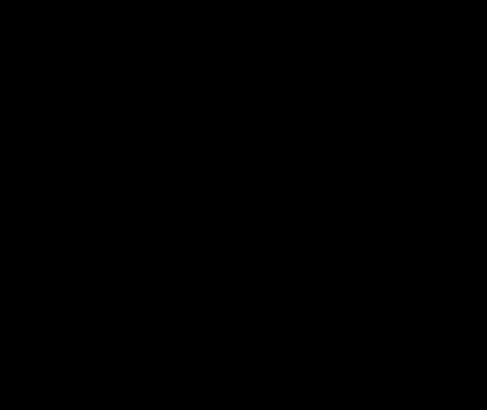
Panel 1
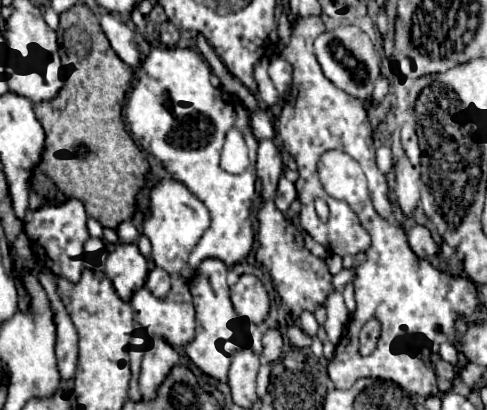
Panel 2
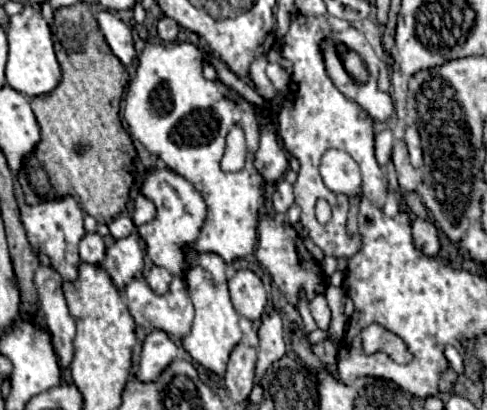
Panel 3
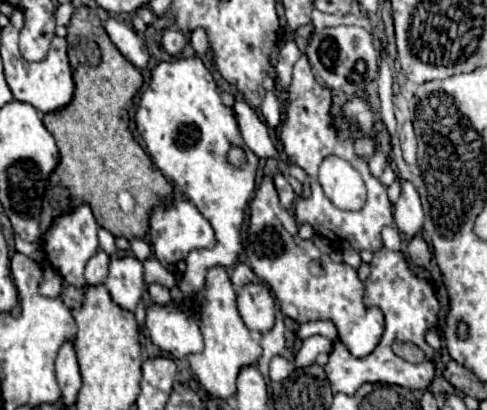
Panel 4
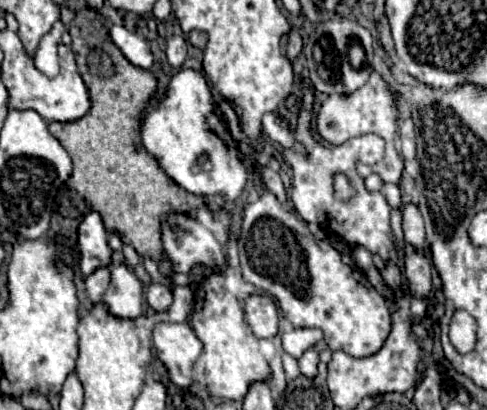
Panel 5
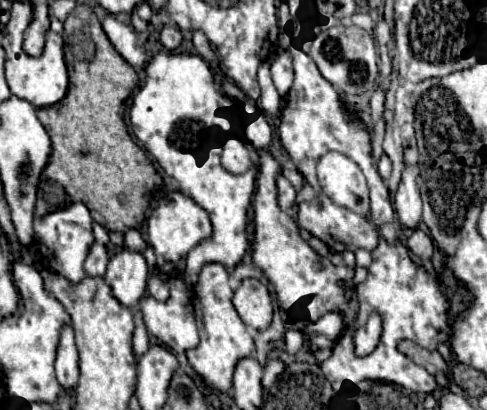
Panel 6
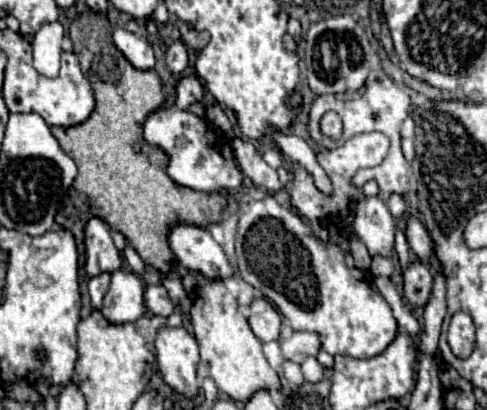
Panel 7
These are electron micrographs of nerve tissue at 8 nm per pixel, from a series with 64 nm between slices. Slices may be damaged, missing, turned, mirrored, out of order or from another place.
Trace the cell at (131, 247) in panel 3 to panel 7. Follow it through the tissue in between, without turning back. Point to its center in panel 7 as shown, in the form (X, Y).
(124, 303)

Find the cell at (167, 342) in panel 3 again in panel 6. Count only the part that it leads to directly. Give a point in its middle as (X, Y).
(158, 366)

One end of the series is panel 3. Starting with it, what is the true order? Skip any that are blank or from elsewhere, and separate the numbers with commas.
3, 2, 6, 4, 5, 7

